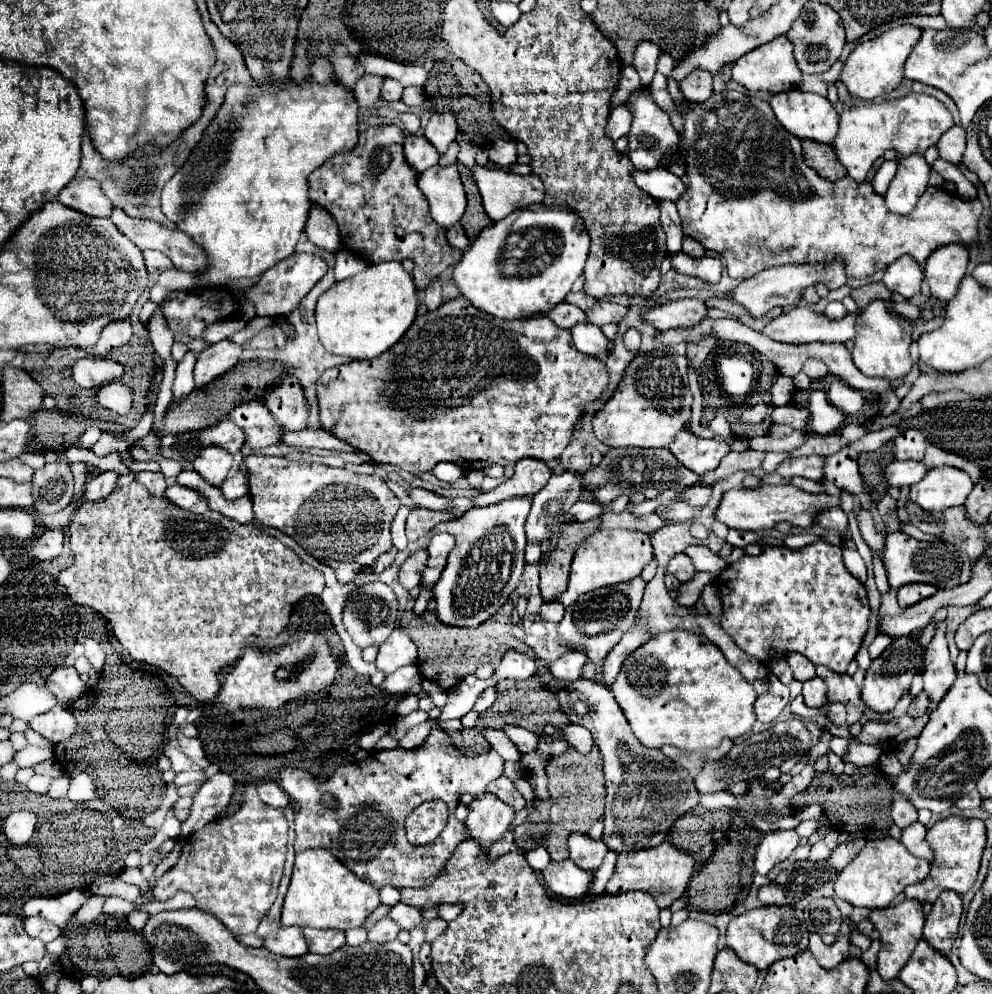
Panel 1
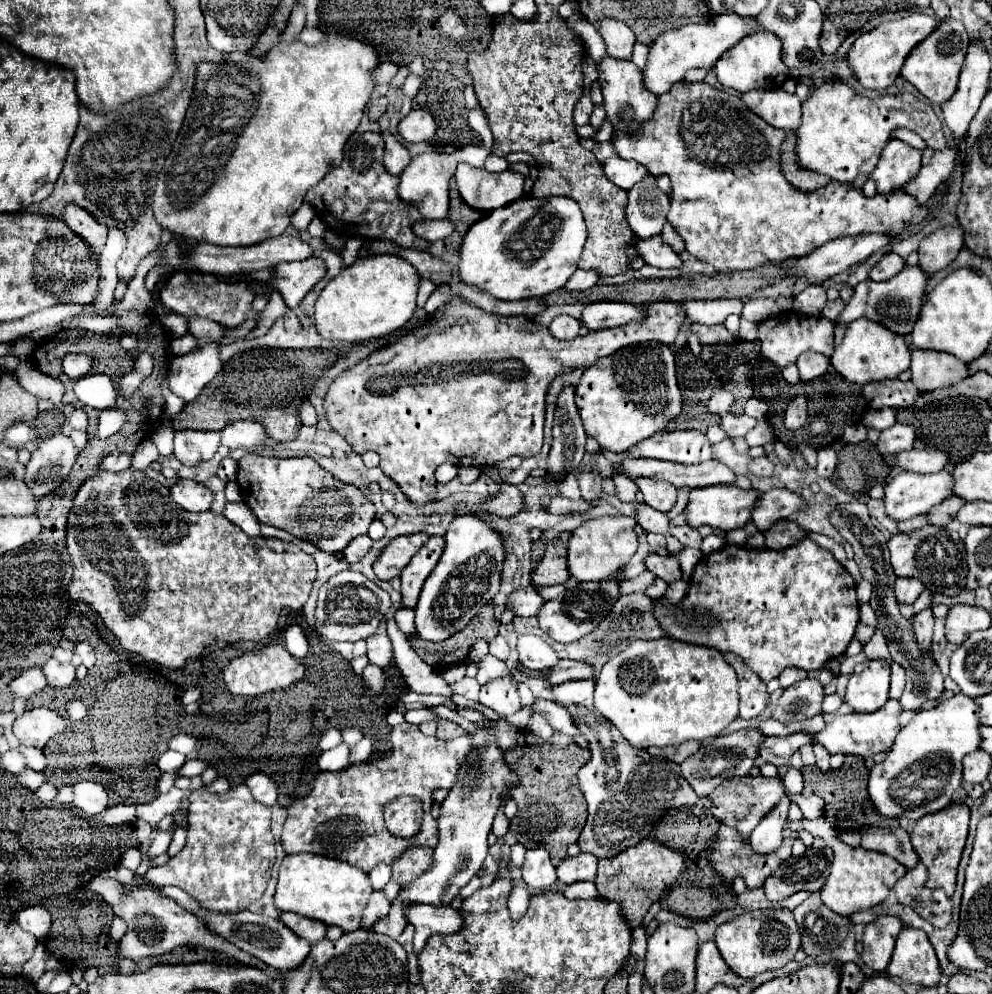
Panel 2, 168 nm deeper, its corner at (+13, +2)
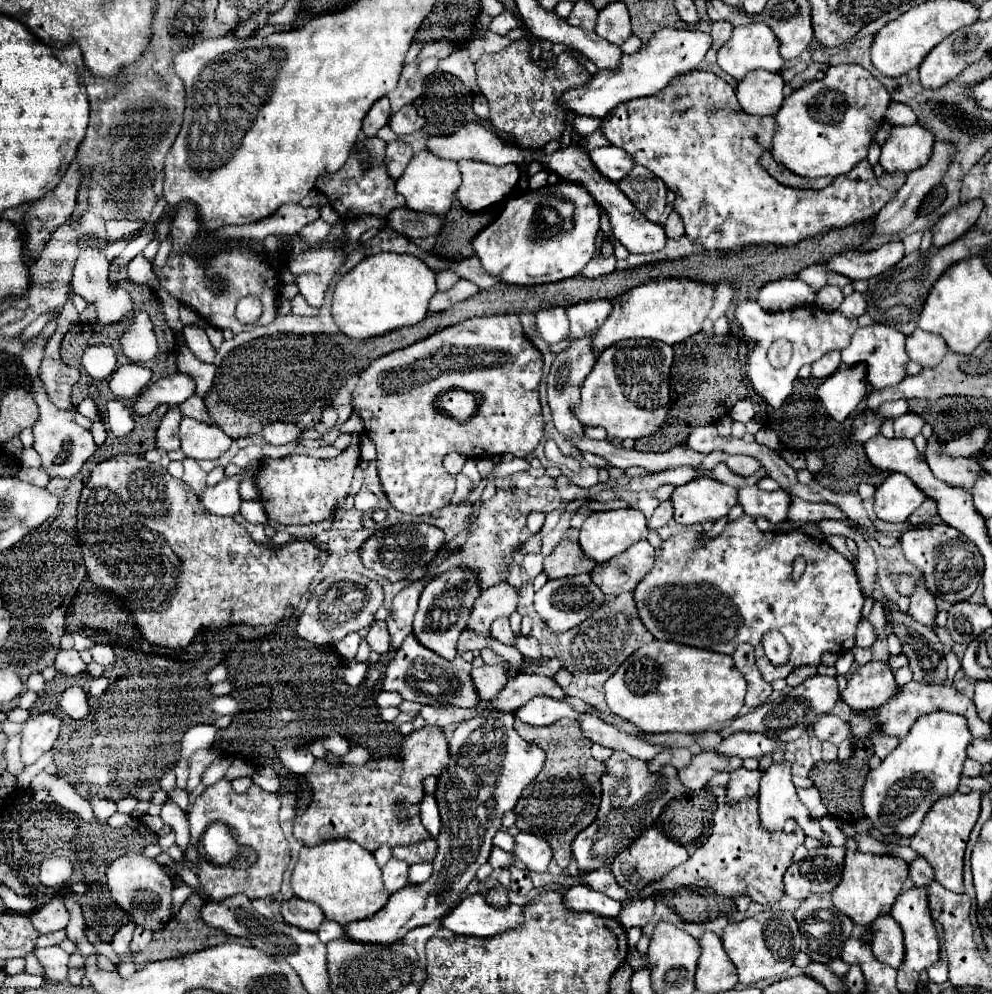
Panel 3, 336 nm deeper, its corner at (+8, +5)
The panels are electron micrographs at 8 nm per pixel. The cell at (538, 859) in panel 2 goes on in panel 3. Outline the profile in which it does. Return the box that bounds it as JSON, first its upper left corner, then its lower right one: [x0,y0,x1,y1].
[514,832,552,872]

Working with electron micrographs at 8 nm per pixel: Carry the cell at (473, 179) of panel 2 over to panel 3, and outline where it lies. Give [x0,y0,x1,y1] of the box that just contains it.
[456,160,520,212]

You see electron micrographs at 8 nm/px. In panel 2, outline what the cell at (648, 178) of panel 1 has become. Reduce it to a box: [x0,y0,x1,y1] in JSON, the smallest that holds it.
[603,155,651,189]

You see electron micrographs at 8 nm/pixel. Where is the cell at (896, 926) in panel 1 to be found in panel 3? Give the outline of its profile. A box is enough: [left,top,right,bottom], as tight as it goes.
[870,914,904,968]

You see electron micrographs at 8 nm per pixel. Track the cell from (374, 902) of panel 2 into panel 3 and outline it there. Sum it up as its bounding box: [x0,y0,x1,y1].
[382,858,410,894]

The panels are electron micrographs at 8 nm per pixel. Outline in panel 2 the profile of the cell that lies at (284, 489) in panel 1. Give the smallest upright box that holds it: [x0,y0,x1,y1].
[237,453,375,555]

